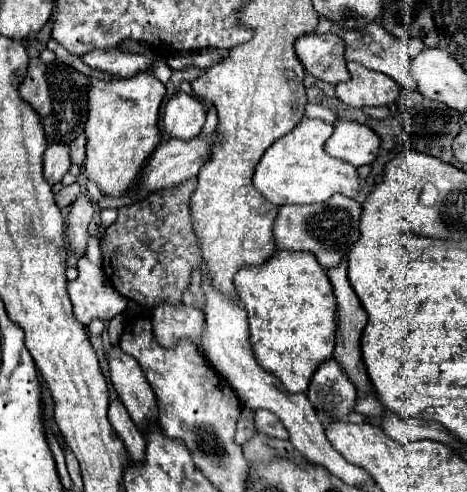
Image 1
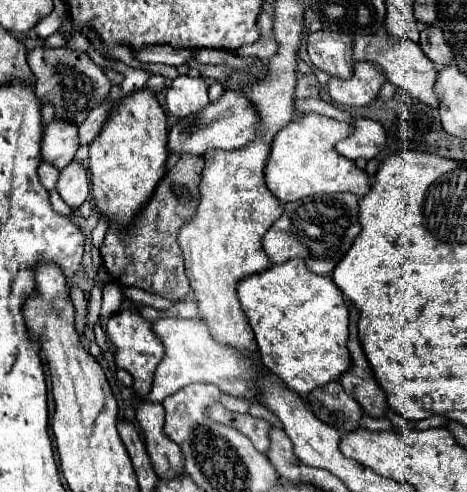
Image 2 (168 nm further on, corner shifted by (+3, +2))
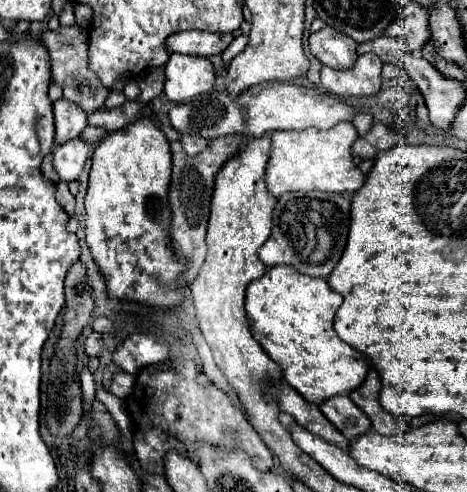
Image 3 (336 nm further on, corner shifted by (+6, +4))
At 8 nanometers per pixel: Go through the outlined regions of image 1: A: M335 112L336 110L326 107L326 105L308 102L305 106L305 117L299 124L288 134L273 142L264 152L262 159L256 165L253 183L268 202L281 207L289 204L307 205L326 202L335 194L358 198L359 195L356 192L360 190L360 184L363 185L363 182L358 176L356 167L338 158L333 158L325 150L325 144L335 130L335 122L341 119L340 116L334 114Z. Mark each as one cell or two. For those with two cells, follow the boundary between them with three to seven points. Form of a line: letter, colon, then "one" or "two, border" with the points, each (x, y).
A: two, border (305, 117), (320, 118), (333, 124)

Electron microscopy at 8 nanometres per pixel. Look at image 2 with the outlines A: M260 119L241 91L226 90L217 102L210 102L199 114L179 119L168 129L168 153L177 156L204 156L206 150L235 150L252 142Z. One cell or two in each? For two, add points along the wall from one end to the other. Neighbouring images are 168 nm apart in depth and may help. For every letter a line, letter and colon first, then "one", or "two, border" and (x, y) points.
A: one

